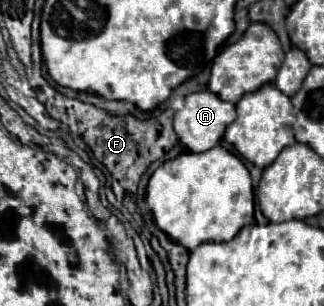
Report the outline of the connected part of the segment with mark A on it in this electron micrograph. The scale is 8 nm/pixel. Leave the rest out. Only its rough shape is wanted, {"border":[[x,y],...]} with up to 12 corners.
{"border":[[190,93],[174,131],[192,153],[220,143],[236,119],[234,103]]}

